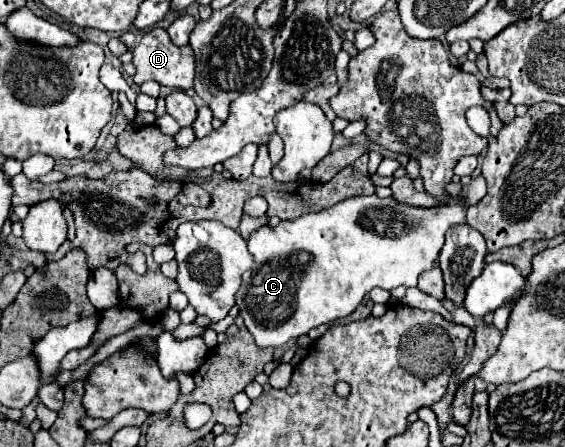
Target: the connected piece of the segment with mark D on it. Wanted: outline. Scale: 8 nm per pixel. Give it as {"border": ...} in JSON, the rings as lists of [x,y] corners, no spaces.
{"border":[[[151,28],[141,42],[135,46],[133,50],[133,64],[137,68],[137,74],[133,78],[133,82],[137,86],[141,86],[147,80],[155,80],[161,86],[169,86],[169,88],[177,88],[177,90],[189,90],[193,88],[193,74],[195,74],[195,54],[189,46],[175,46],[169,40],[169,34],[165,30],[159,28]]]}

